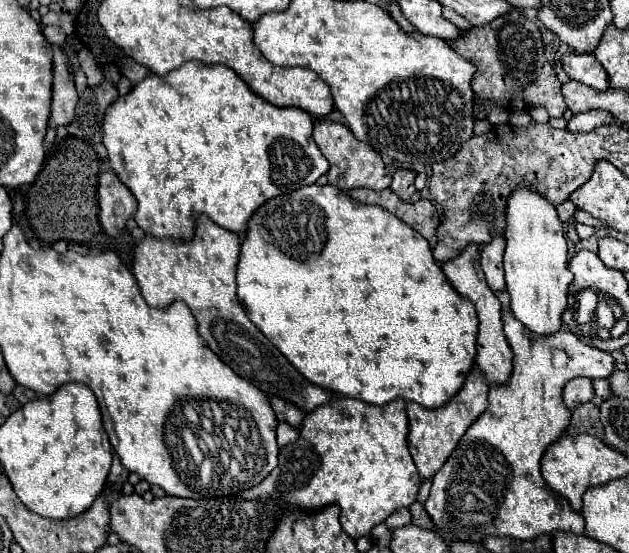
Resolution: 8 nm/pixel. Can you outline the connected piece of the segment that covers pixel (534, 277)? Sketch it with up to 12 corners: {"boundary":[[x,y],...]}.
{"boundary":[[510,195],[504,277],[512,315],[562,329],[566,239],[552,203]]}

